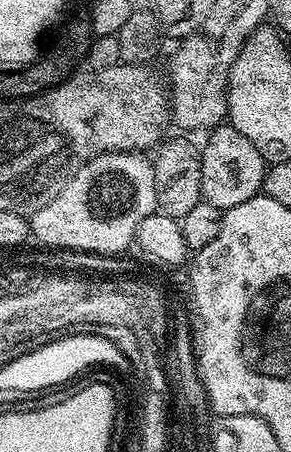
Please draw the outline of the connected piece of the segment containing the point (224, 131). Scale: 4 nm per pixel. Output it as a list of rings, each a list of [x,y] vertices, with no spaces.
[[[223,122],[209,133],[206,144],[201,145],[202,165],[200,166],[200,190],[202,198],[212,206],[223,210],[232,206],[240,206],[240,202],[248,202],[248,198],[262,192],[262,183],[266,177],[268,161],[228,122]]]

